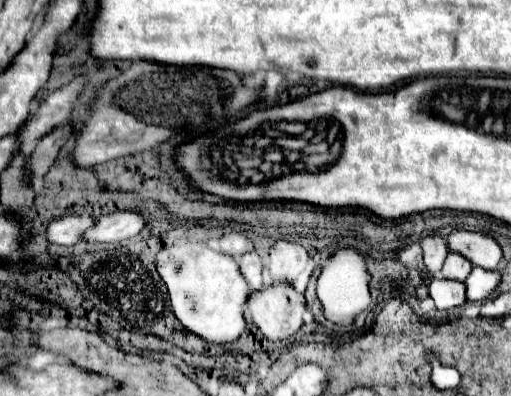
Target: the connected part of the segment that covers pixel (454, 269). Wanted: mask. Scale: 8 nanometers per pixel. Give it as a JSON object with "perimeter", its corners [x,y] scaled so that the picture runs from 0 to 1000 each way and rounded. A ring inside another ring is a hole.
{"perimeter":[[[879,639],[867,679],[863,679],[863,699],[867,705],[883,705],[883,710],[910,710],[914,694],[922,689],[926,669],[898,639]]]}

